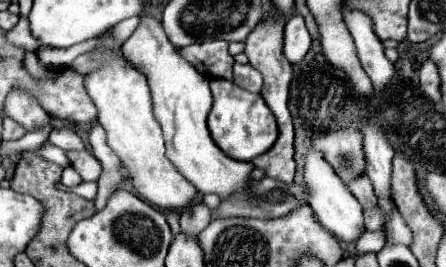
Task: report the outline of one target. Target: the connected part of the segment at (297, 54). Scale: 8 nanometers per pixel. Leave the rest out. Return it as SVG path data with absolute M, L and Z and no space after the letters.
M290 17L284 25L284 57L290 63L300 63L308 53L310 43L312 37L306 31L304 17Z

